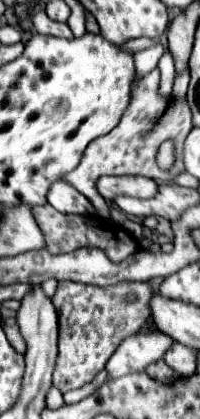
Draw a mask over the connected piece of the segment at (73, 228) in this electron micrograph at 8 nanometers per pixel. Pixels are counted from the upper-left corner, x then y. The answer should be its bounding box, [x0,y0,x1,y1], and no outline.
[33,205,137,261]

